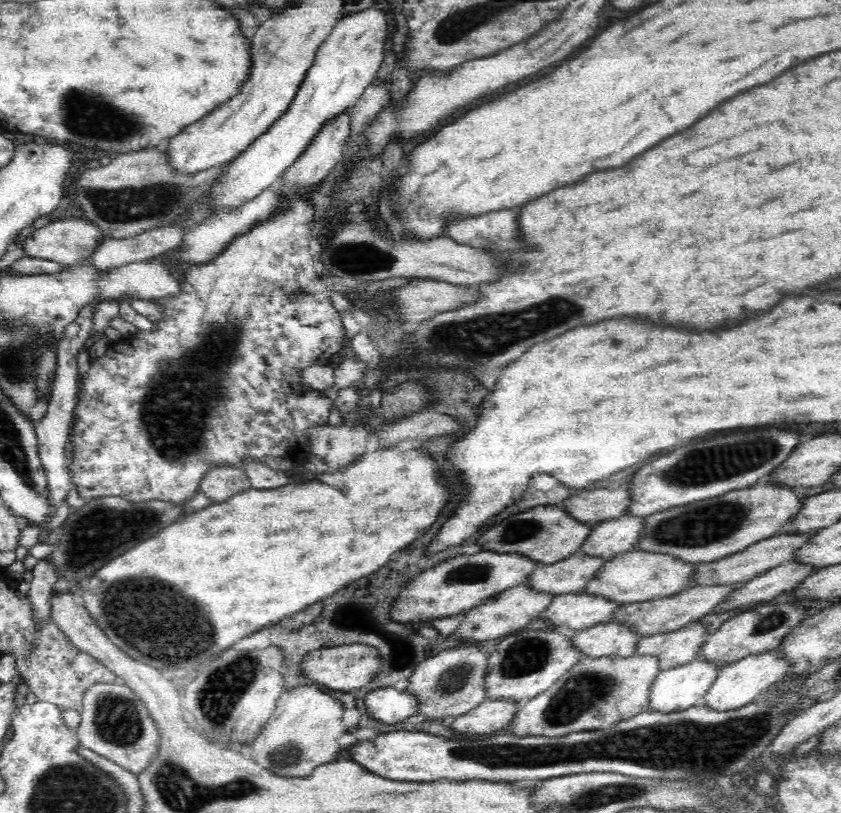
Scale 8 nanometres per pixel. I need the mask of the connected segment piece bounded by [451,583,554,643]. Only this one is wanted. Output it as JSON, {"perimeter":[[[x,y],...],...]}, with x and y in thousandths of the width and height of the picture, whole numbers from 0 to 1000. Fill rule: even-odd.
{"perimeter":[[[627,717],[616,718],[606,726],[596,728],[590,734],[583,734],[567,747],[554,752],[554,760],[545,775],[536,781],[547,791],[576,790],[576,787],[590,787],[595,782],[603,782],[623,775],[624,771],[644,758],[648,748],[653,745],[659,731],[649,731],[630,723]]]}

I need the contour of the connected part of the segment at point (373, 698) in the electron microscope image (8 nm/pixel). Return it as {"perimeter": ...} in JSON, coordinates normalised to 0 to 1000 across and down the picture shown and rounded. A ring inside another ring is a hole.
{"perimeter":[[[466,845],[444,849],[434,859],[434,872],[445,886],[468,891],[495,881],[498,863],[483,849]]]}

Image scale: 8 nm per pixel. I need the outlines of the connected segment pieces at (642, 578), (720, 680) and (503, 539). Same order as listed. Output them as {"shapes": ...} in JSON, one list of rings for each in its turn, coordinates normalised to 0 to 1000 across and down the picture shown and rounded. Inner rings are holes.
{"shapes":[[[[754,677],[721,690],[710,707],[700,713],[694,727],[742,744],[795,734],[824,721],[826,707],[824,701],[828,697],[829,694],[806,689],[799,684]]],[[[926,798],[913,802],[901,802],[894,807],[887,807],[878,814],[870,814],[861,818],[854,825],[853,835],[842,851],[836,856],[837,868],[850,873],[851,876],[866,876],[866,873],[878,873],[887,866],[892,866],[906,855],[916,844],[923,839],[930,838],[931,831],[941,824],[941,817],[926,804]]],[[[666,621],[640,622],[592,642],[583,652],[576,653],[568,661],[566,669],[576,678],[597,680],[597,683],[621,683],[644,695],[659,694],[688,680],[704,647],[683,640]]]]}

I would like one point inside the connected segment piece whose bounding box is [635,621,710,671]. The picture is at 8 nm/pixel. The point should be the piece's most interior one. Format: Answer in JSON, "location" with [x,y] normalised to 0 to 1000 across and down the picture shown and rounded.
{"location":[811,795]}

